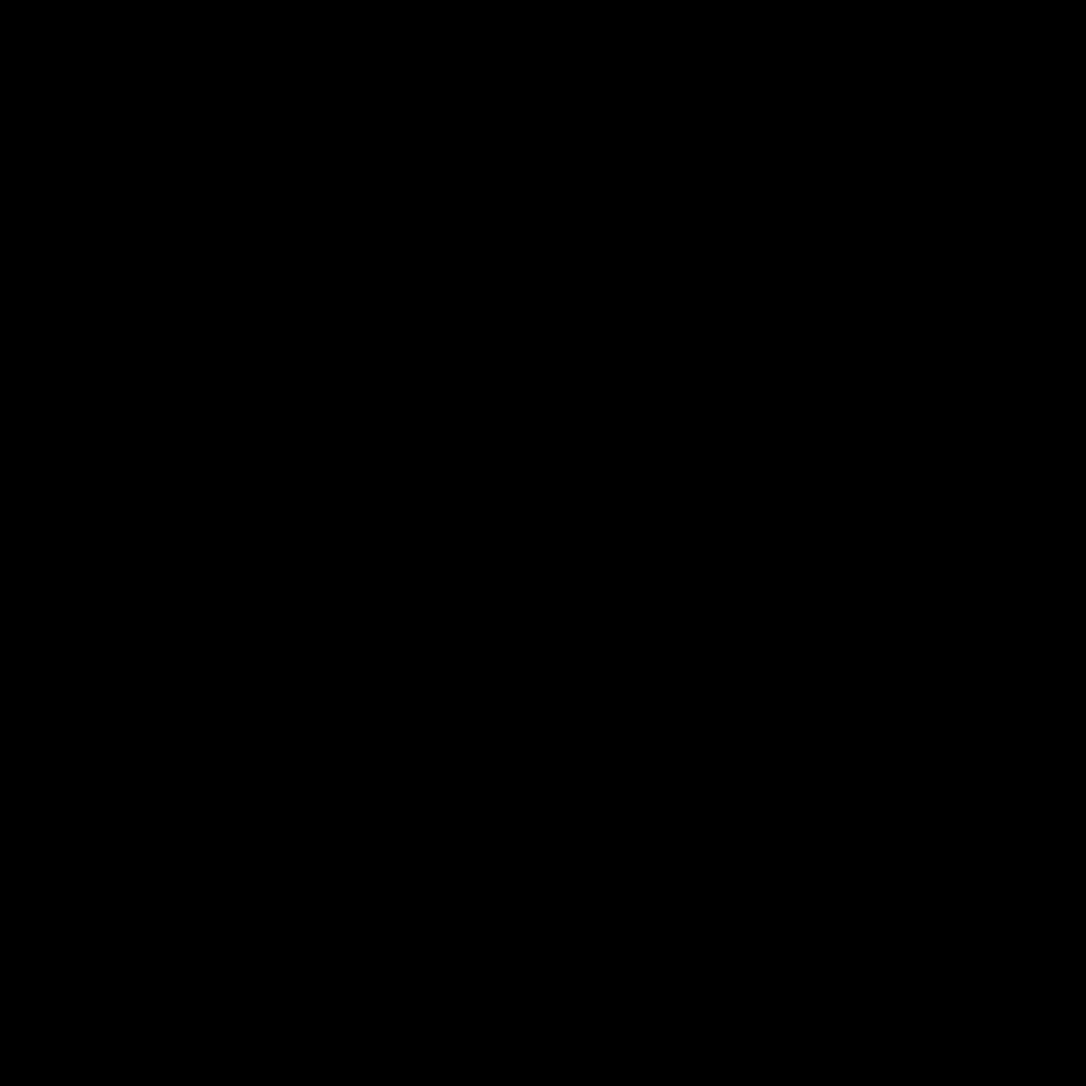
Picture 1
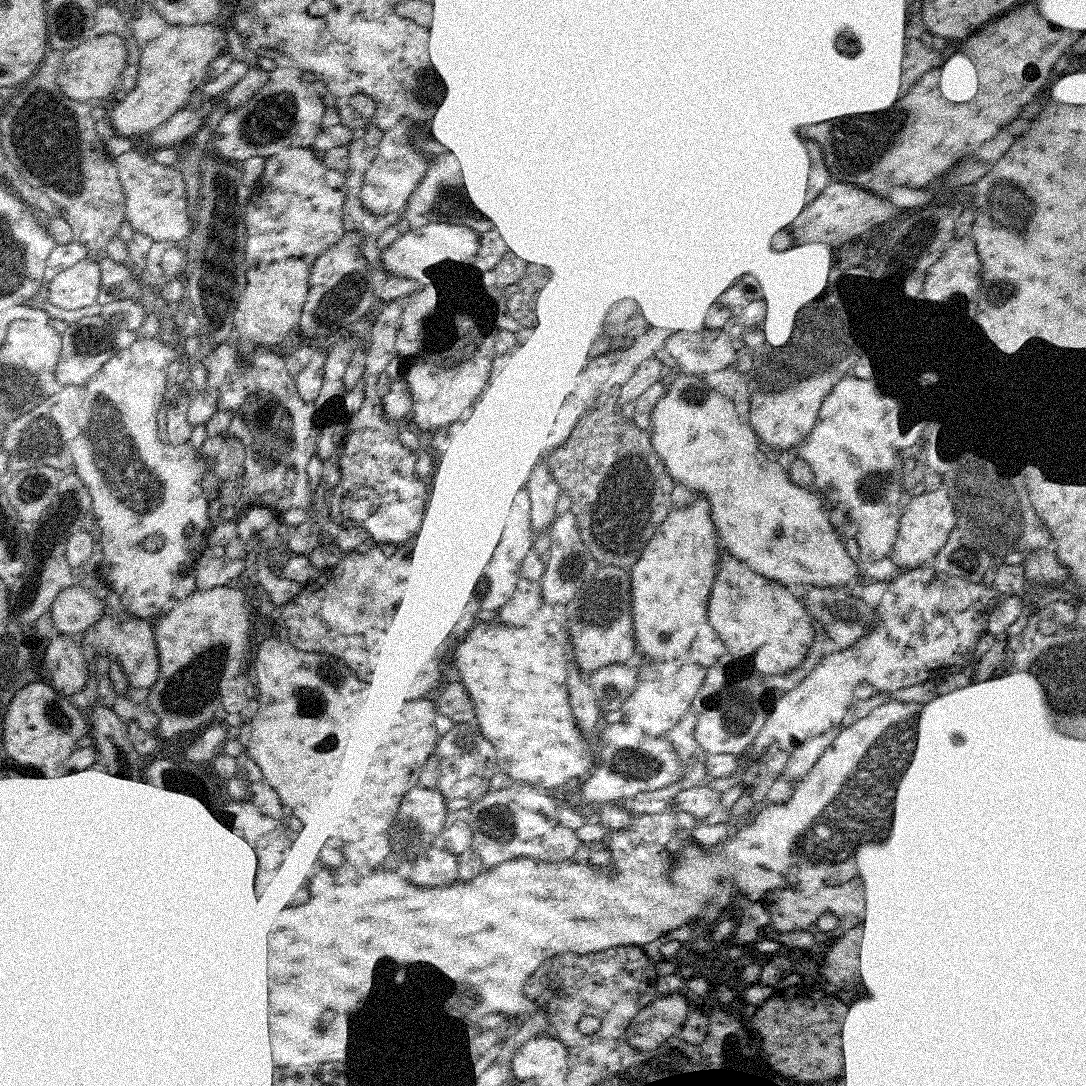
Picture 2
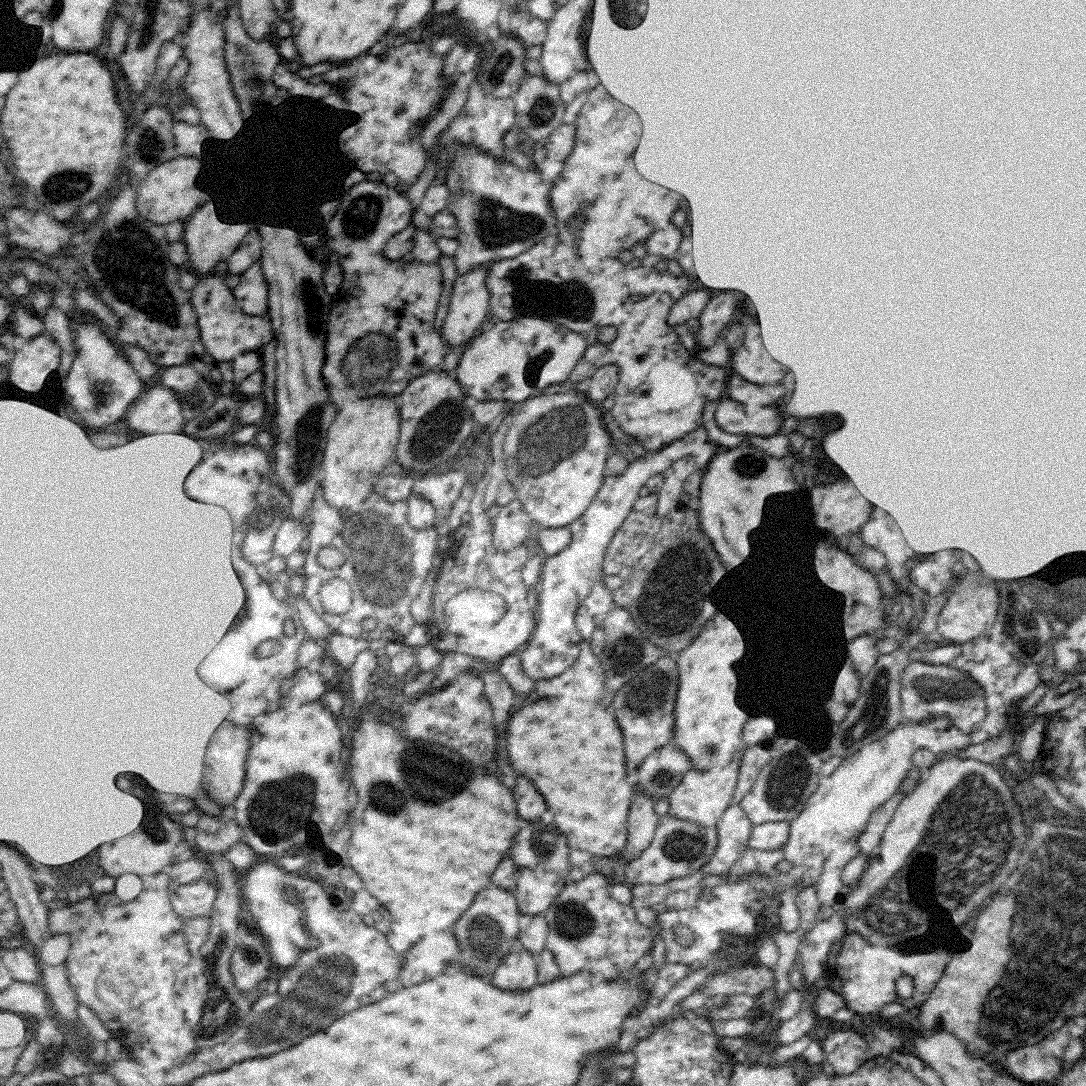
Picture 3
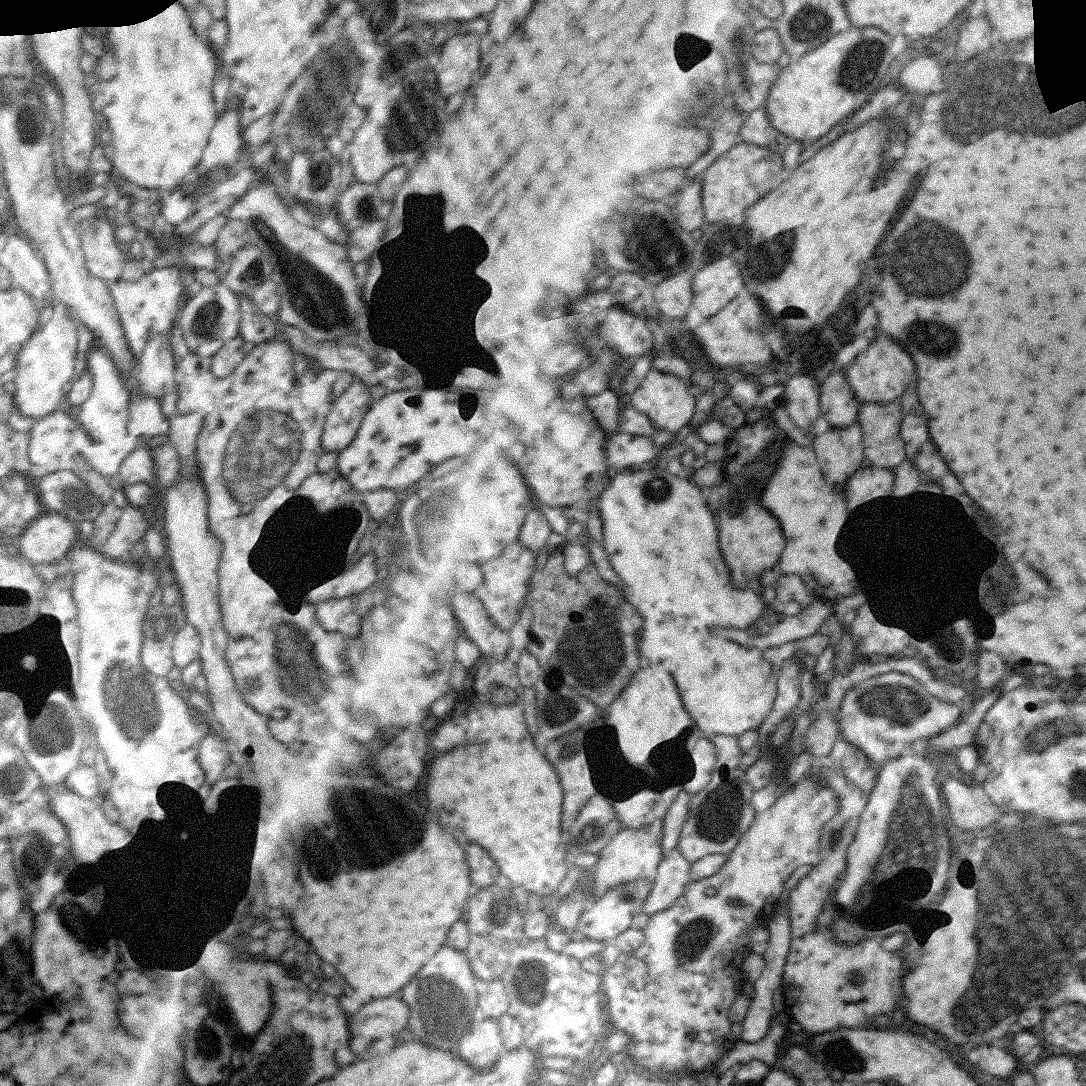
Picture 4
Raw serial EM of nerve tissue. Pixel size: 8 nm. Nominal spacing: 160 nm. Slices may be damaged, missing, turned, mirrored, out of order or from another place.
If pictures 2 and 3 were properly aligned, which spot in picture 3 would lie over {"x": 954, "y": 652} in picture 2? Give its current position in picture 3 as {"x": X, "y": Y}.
{"x": 1016, "y": 714}

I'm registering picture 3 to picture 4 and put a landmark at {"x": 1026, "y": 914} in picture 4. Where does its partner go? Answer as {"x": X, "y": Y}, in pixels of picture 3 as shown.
{"x": 1068, "y": 917}

